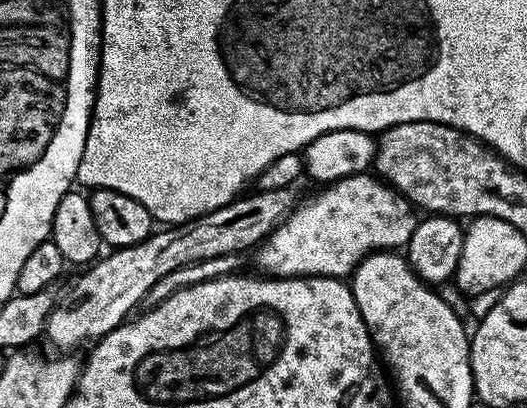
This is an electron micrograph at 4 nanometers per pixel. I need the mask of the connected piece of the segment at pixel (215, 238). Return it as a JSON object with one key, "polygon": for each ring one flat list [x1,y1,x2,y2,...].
{"polygon":[[294,186,285,189,269,189,268,191,252,190,252,195,248,193,240,194,231,200,224,207,218,207,216,211,210,211,207,215,202,215,189,223,180,223,178,225,168,226,166,229,156,230,144,243,129,245,112,250,111,255,104,254,96,258,71,284,67,287,64,295,58,296,55,307,49,313,47,318,47,330,45,339,48,339,58,350,63,353,70,352,71,347,79,347,82,343,90,344,92,341,98,341,104,335,109,334,113,328,119,327,132,314,131,310,147,299,149,289,161,281,169,273,179,270,181,267,188,267,201,261,216,259,222,255,239,255,250,249,258,248,259,244,295,210,300,202,301,195,295,192]]}

